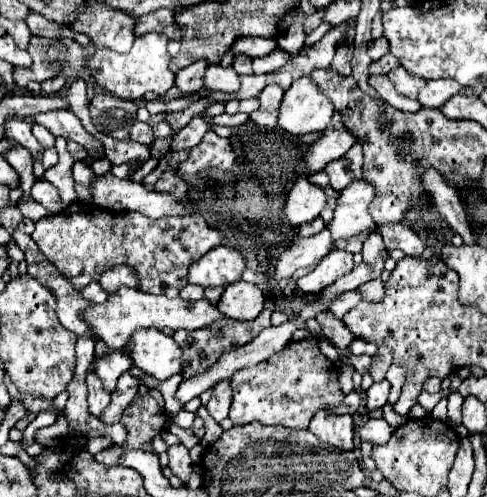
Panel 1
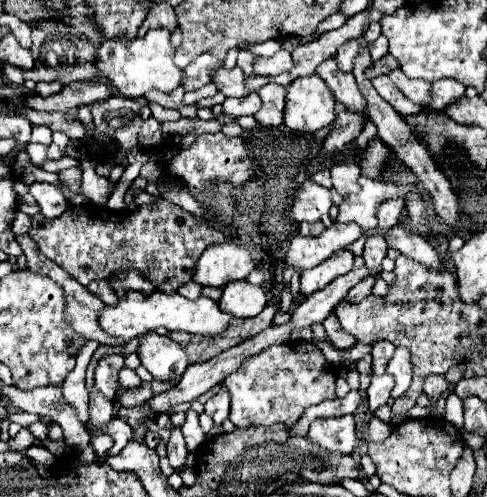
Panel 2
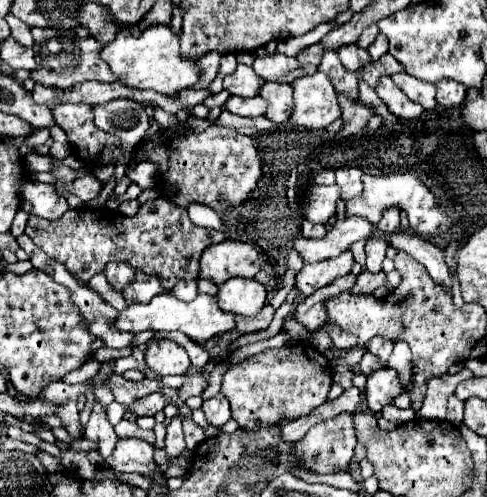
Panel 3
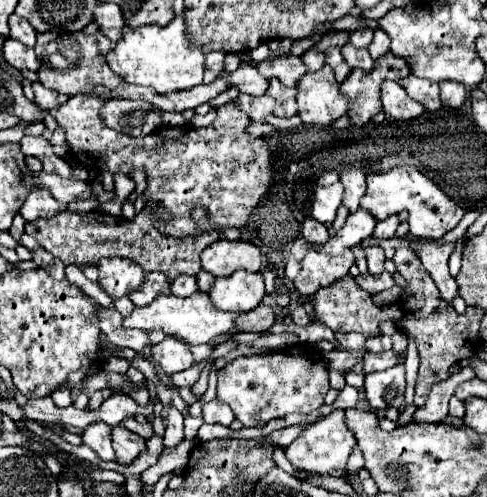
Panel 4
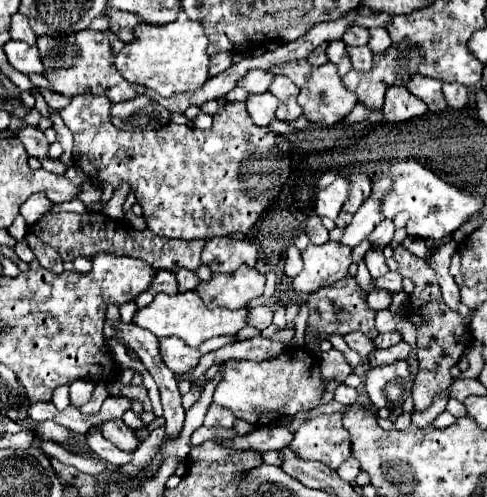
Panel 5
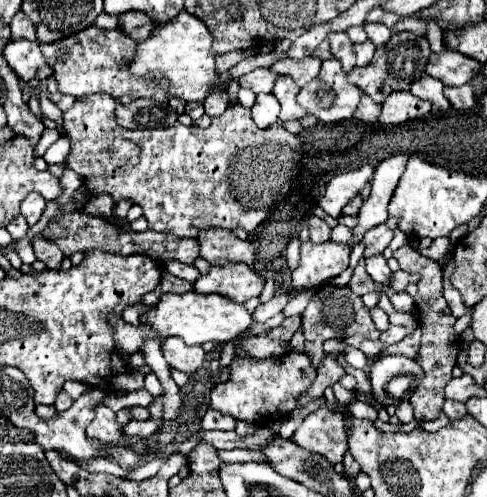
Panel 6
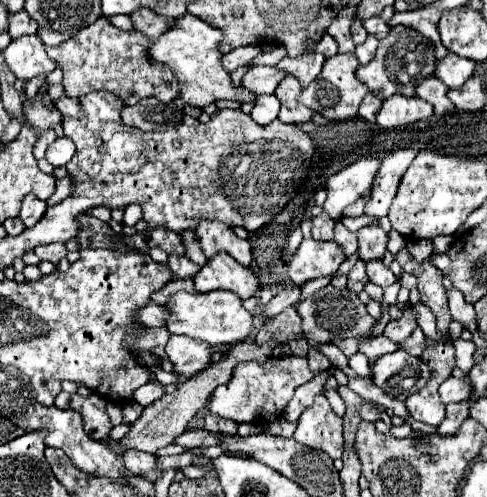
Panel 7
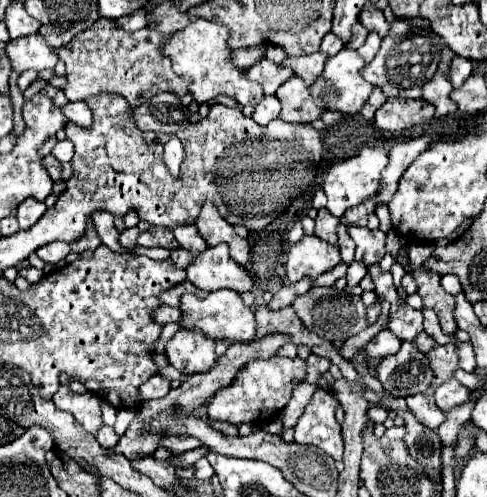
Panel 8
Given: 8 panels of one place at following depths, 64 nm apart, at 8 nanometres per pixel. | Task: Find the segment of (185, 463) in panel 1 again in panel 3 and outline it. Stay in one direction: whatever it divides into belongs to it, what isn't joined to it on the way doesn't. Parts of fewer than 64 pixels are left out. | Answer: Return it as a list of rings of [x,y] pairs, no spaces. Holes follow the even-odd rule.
[[[174,416],[166,428],[166,454],[172,458],[172,456],[180,456],[182,450],[186,448],[184,444],[184,432],[182,432],[182,420],[180,416]]]

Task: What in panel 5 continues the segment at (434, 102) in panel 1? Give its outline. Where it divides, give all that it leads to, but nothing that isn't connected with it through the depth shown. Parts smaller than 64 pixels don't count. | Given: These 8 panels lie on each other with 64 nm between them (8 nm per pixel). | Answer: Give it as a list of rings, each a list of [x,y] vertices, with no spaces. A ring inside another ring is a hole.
[[[444,84],[442,92],[444,92],[444,98],[446,98],[446,102],[448,102],[450,108],[464,108],[470,102],[470,94],[468,94],[466,86]]]

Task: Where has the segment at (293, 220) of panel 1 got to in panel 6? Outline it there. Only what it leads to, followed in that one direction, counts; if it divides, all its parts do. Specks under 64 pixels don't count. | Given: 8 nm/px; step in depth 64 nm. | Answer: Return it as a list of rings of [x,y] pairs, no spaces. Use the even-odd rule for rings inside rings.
[[[362,164],[356,170],[344,172],[334,176],[328,182],[326,194],[318,200],[318,206],[322,206],[322,210],[332,216],[332,218],[340,218],[342,216],[342,208],[364,190],[366,184],[370,184],[372,174],[374,174],[374,166],[372,164]]]

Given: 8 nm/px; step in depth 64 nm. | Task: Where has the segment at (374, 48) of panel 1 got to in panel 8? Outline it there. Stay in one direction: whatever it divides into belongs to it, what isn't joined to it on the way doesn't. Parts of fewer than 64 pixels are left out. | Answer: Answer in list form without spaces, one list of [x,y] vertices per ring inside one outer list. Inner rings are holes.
[[[368,2],[368,4],[364,6],[364,12],[360,12],[360,22],[362,22],[368,30],[378,32],[382,38],[386,36],[388,28],[390,28],[390,24],[386,22],[382,10],[378,10],[372,2]]]

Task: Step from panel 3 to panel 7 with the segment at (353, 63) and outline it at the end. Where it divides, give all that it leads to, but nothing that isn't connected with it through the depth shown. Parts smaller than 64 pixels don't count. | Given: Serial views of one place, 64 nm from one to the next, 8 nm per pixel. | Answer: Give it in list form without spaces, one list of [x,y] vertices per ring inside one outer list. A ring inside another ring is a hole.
[[[370,34],[370,36],[366,38],[366,42],[364,42],[364,44],[356,46],[358,62],[360,62],[360,64],[368,64],[368,62],[372,60],[372,56],[374,56],[376,48],[378,48],[378,40],[376,40],[376,36],[372,36],[372,34]]]

